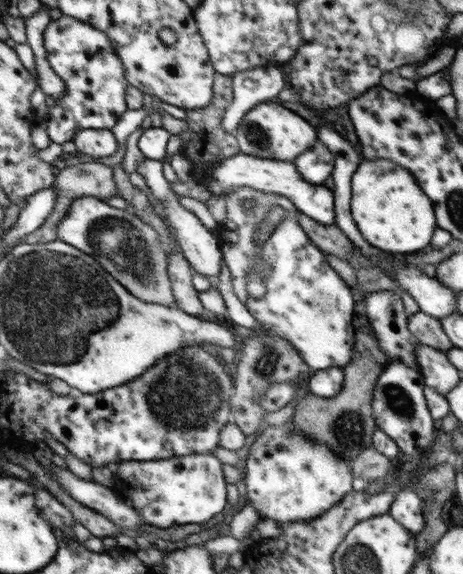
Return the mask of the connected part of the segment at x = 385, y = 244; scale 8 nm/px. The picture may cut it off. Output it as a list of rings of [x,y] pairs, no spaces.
[[[387,158],[361,162],[352,176],[353,219],[369,243],[391,254],[411,254],[430,245],[433,231],[437,229],[433,203],[417,185],[417,179],[408,169]]]

